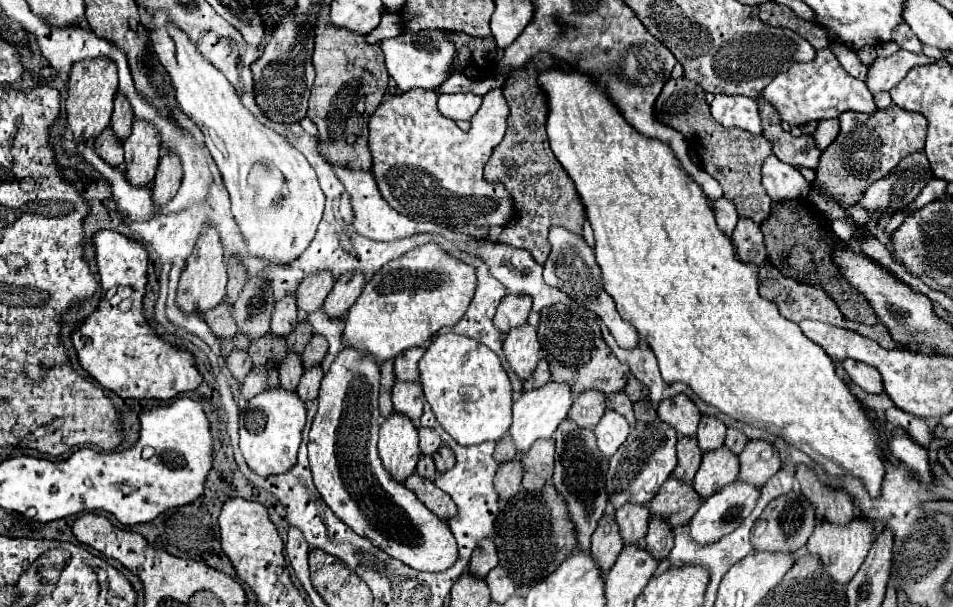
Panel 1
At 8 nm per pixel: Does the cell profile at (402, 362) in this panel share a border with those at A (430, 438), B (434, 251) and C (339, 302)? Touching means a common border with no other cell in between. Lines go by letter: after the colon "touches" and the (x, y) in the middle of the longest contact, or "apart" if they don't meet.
A: apart
B: touches (408, 348)
C: apart

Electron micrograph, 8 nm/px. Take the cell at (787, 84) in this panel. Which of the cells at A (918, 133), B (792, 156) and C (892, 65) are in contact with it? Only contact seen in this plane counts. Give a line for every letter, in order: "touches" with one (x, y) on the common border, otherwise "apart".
A: touches (858, 112)
B: touches (772, 107)
C: touches (867, 88)

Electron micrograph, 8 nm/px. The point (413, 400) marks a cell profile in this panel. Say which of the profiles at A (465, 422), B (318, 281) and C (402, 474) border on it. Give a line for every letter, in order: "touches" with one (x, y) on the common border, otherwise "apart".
A: touches (422, 392)
B: apart
C: touches (406, 416)

